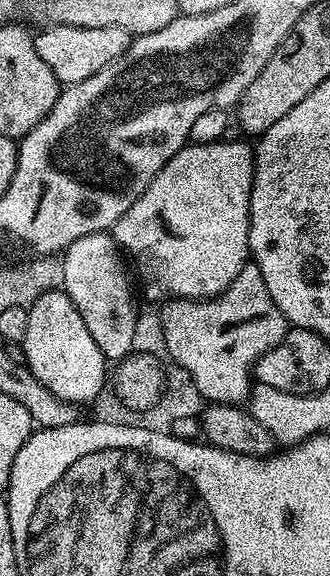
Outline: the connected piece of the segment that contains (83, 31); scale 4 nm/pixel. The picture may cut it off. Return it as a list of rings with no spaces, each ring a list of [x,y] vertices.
[[[52,26],[34,35],[37,56],[45,60],[49,72],[57,76],[63,86],[81,84],[81,80],[89,80],[89,76],[101,72],[105,64],[113,64],[131,47],[133,36],[125,32],[125,28],[77,28],[76,26]]]

